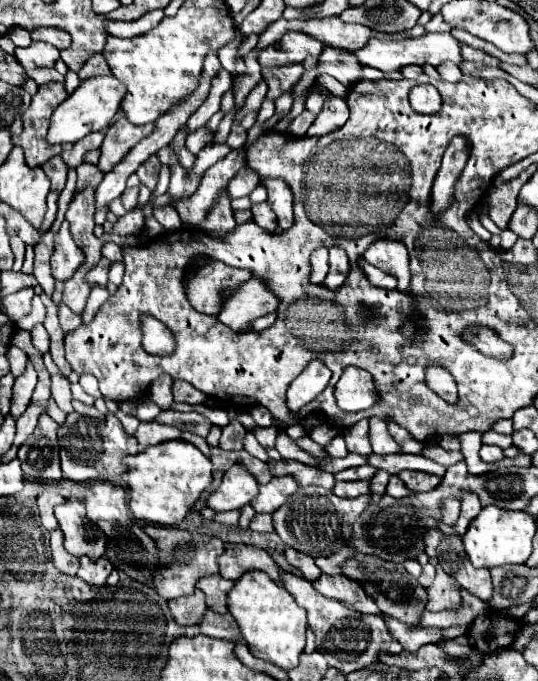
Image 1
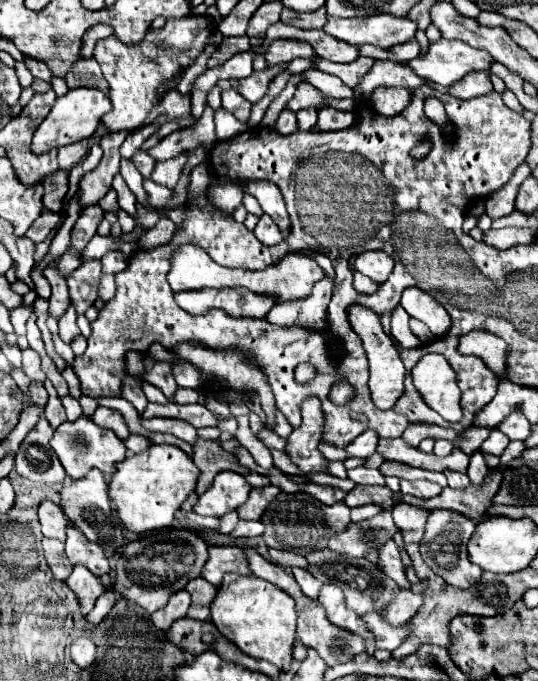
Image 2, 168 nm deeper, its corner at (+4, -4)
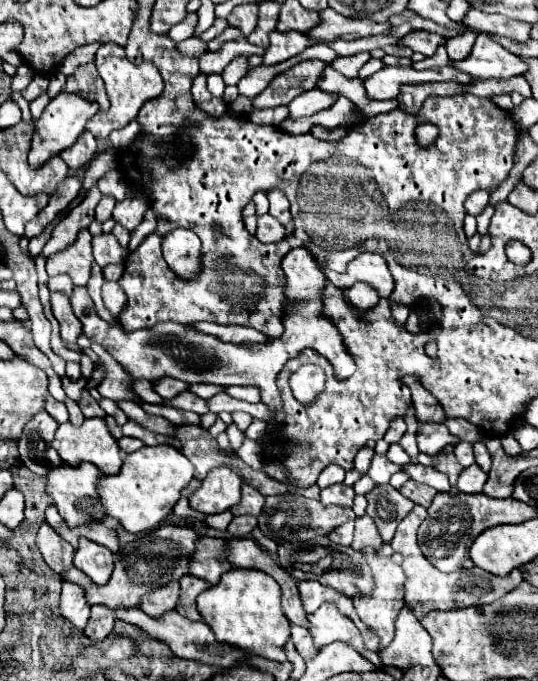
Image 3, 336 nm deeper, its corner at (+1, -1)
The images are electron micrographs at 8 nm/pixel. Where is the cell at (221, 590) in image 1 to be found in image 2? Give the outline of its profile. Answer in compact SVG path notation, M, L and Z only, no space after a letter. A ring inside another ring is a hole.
M194 578L190 584L186 584L186 592L192 596L192 606L186 616L194 620L206 620L210 616L210 604L216 596L216 586L206 582L204 578Z

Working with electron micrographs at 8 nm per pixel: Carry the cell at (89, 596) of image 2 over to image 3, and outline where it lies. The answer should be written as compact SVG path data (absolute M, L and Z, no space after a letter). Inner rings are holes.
M63 581L63 591L61 591L61 615L71 619L71 623L79 629L87 625L89 619L89 603L85 599L85 589L77 583Z

